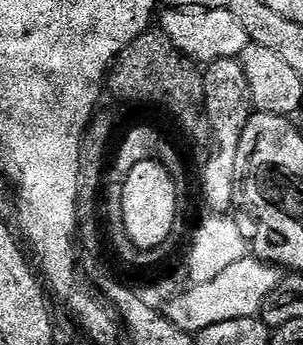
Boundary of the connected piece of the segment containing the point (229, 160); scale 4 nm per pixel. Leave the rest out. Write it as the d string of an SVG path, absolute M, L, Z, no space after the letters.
M238 58L219 59L208 62L203 72L205 87L205 105L207 122L210 125L209 145L211 157L203 167L203 197L212 214L228 214L233 203L233 195L237 193L237 176L239 168L236 163L239 150L239 136L248 123L252 113L249 87L244 68Z

